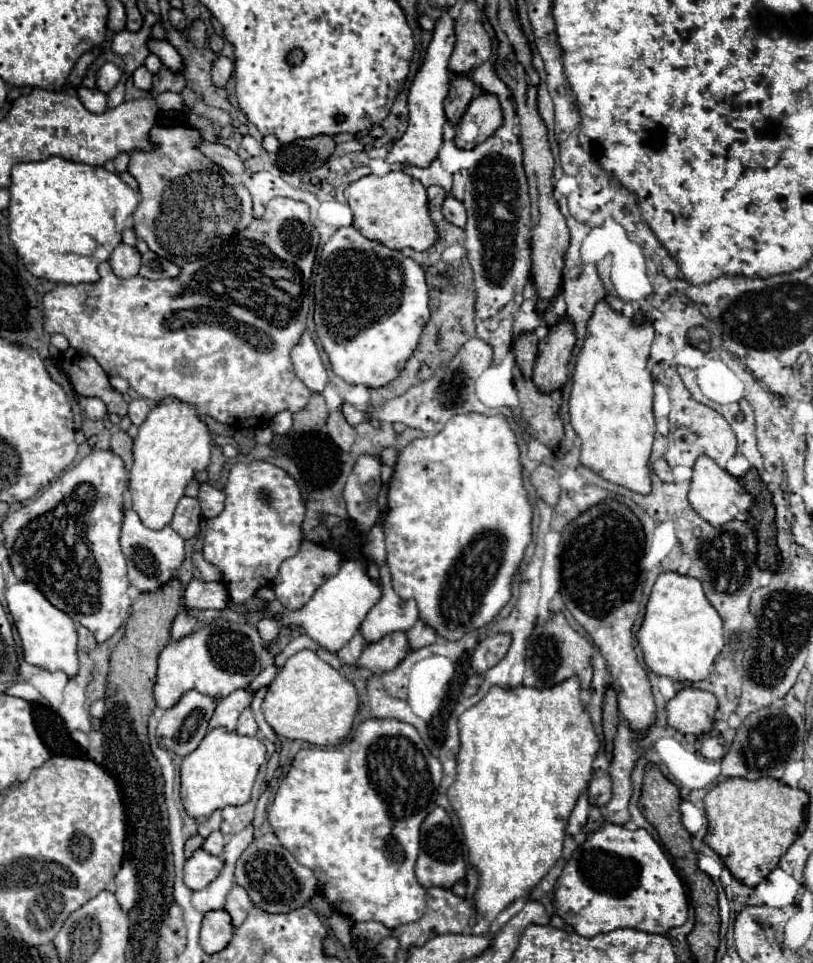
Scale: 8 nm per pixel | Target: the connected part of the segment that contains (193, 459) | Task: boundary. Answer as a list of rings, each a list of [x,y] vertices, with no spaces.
[[[166,399],[164,403],[156,405],[156,409],[152,409],[146,417],[146,421],[138,427],[138,437],[134,439],[134,465],[130,469],[130,507],[132,511],[138,513],[140,521],[150,527],[150,529],[164,529],[166,525],[170,525],[172,517],[174,517],[174,509],[180,501],[180,497],[184,497],[184,489],[186,485],[194,479],[196,473],[204,471],[210,463],[210,433],[206,429],[206,425],[198,419],[194,407],[176,401],[176,399]]]

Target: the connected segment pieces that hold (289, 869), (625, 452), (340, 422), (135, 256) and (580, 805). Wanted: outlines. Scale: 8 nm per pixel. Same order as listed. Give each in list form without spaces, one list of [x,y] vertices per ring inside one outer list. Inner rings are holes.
[[[274,833],[258,835],[236,863],[236,883],[242,885],[252,903],[268,913],[286,913],[298,909],[310,901],[318,889],[318,881],[312,869],[300,865],[294,855],[280,845]]]
[[[598,301],[594,315],[588,323],[584,347],[578,353],[574,375],[572,375],[572,393],[570,393],[570,425],[582,439],[580,463],[594,469],[606,481],[618,483],[636,493],[650,493],[650,475],[648,459],[654,441],[654,379],[648,371],[648,355],[654,339],[654,327],[650,321],[634,323],[634,319],[624,317],[614,311],[606,301]]]
[[[340,411],[330,413],[328,417],[328,435],[330,439],[342,449],[342,451],[350,451],[354,439],[356,439],[356,431],[352,425],[348,425],[342,417]]]
[[[120,243],[112,251],[108,263],[112,265],[112,271],[116,273],[116,277],[120,277],[120,279],[136,277],[140,271],[140,253],[134,247]]]
[[[582,793],[580,799],[578,799],[578,803],[576,803],[576,807],[574,807],[574,811],[572,811],[572,815],[570,815],[570,819],[568,819],[568,825],[566,825],[566,833],[568,835],[576,837],[578,833],[584,831],[586,817],[588,817],[588,807],[590,807],[588,797]]]

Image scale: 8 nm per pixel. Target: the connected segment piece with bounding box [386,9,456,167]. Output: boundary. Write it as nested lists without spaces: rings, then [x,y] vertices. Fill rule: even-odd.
[[[442,9],[440,19],[436,21],[436,27],[432,31],[432,41],[428,45],[426,57],[422,67],[418,69],[410,93],[408,93],[408,109],[410,109],[410,125],[408,131],[404,133],[402,139],[398,139],[394,143],[394,147],[390,149],[386,163],[402,163],[402,165],[418,165],[418,167],[426,167],[430,161],[436,159],[438,149],[442,145],[442,127],[446,123],[446,115],[444,115],[444,99],[448,95],[448,61],[454,49],[454,19],[450,15],[448,9]]]

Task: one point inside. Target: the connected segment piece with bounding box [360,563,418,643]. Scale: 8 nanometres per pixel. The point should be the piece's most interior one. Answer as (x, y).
(392, 613)

